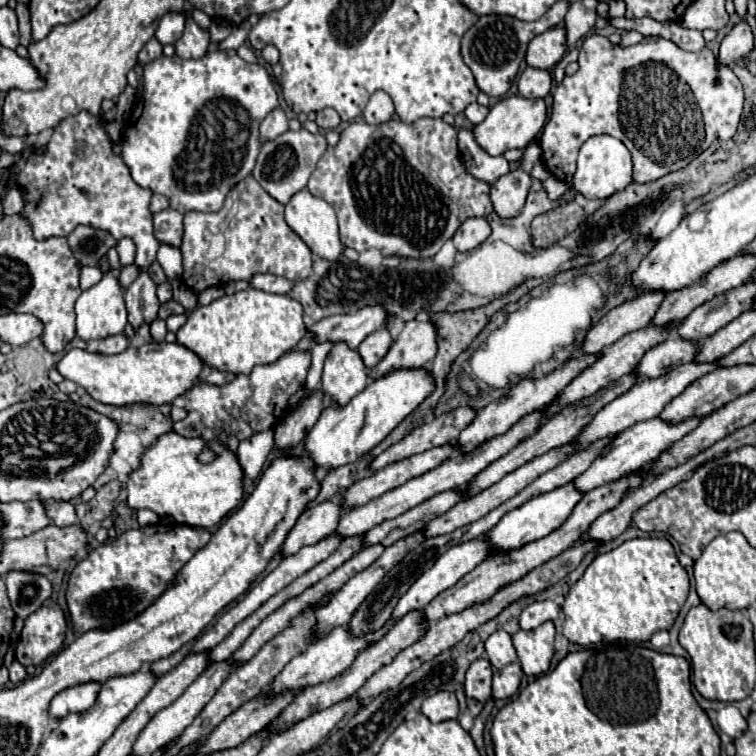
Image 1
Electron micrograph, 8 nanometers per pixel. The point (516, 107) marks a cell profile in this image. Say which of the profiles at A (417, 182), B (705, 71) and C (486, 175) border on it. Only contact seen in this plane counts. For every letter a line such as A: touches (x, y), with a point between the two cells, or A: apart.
A: apart
B: touches (542, 126)
C: touches (481, 147)

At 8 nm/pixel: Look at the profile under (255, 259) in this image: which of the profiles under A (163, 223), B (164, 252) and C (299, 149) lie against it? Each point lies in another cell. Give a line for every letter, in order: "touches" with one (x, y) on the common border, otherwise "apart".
A: touches (183, 231)
B: touches (182, 262)
C: touches (266, 190)

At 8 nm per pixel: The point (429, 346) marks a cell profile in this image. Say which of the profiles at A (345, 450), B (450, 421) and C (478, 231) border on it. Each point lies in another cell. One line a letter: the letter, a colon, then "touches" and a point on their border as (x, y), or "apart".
A: touches (396, 370)
B: apart
C: apart

